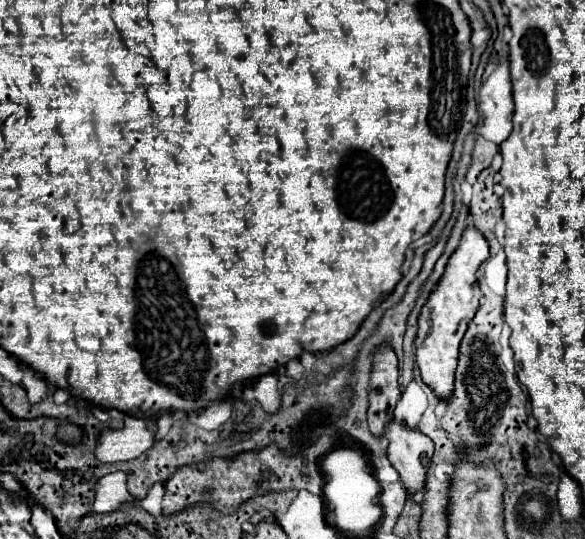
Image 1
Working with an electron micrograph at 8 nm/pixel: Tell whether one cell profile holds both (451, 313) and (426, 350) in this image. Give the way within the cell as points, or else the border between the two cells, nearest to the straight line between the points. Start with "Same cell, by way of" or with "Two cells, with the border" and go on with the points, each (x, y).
Same cell, by way of (442, 334)

